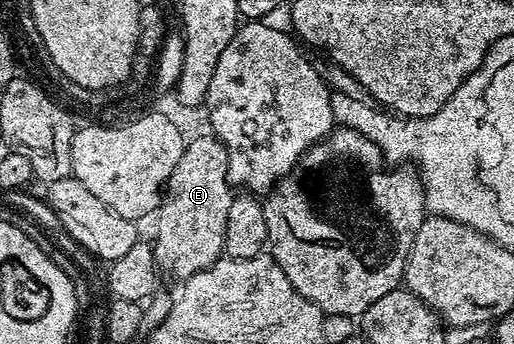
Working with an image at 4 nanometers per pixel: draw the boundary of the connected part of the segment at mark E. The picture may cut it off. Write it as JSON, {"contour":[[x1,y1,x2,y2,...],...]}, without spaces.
{"contour":[[194,137,186,141,186,150,180,155,180,163,172,171,170,180,164,186,161,205,156,210,158,234,152,237,154,258,159,274,175,277,178,283,187,281,192,275,216,263,224,253,224,235,228,223,228,207,232,207,235,194,228,179,228,151,217,137]]}

